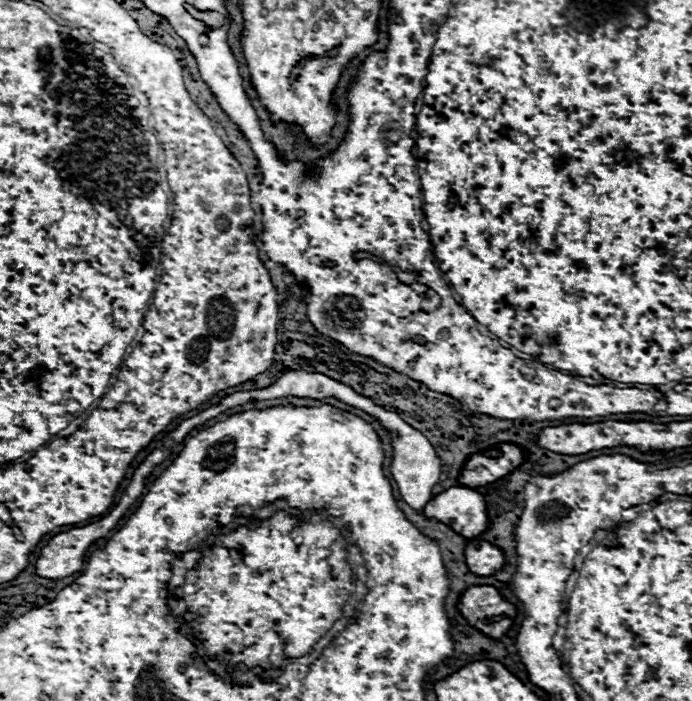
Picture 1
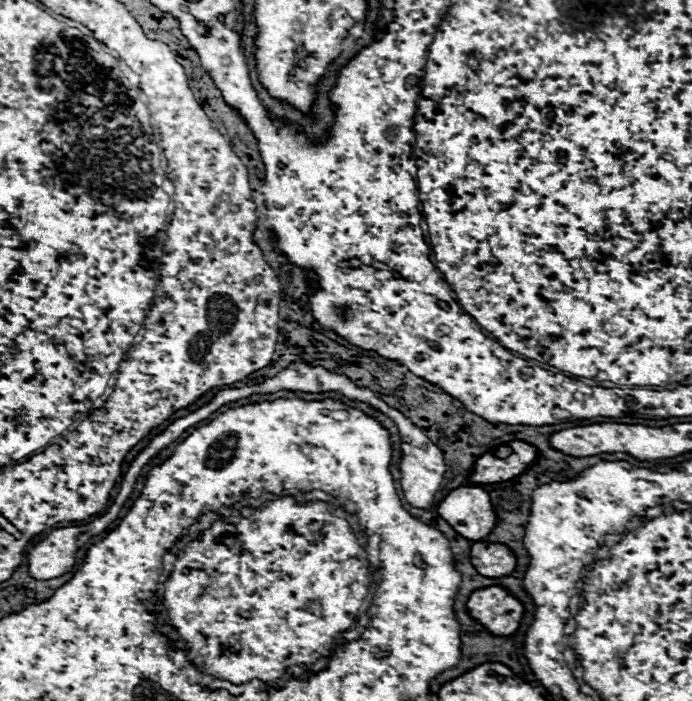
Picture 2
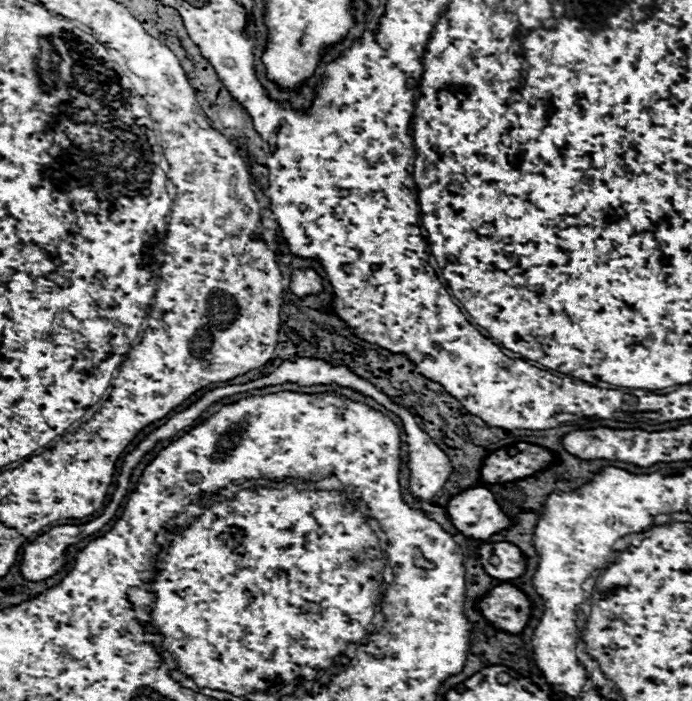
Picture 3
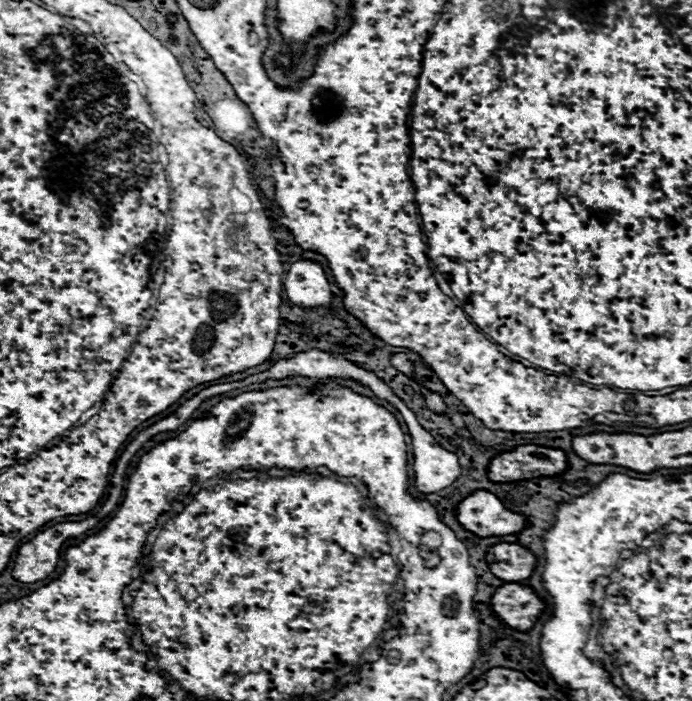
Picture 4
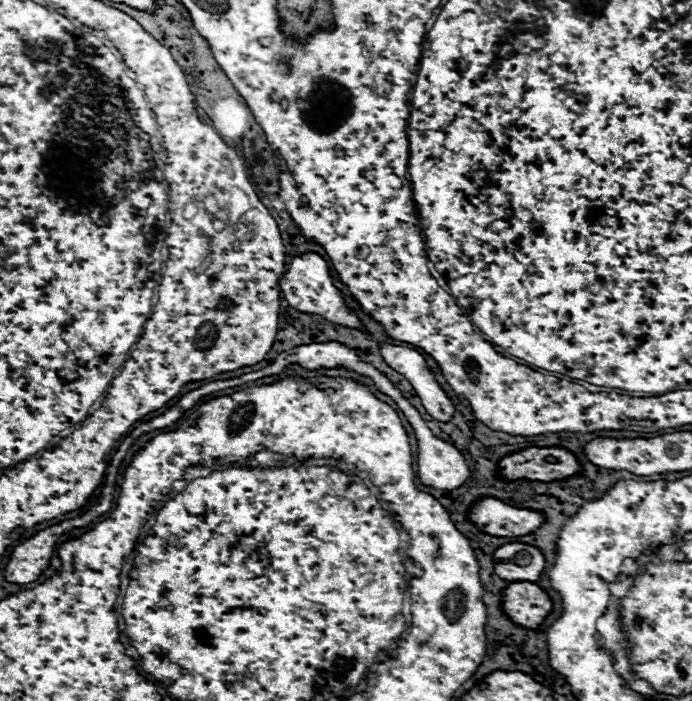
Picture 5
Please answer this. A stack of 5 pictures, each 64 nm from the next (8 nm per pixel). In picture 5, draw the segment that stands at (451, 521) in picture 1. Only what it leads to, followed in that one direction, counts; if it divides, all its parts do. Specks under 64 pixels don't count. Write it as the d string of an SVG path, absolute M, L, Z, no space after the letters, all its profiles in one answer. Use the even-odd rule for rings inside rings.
M482 498L472 510L470 520L492 536L524 536L538 530L546 518L536 510L520 510L496 498Z

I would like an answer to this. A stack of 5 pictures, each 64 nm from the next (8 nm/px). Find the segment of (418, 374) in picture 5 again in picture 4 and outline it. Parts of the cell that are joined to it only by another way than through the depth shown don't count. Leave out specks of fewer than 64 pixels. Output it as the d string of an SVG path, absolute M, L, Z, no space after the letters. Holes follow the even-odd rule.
M396 352L390 356L392 366L396 366L396 370L400 370L406 376L414 376L414 360L410 358L408 352ZM422 390L422 394L424 394L424 402L426 402L426 406L428 406L432 412L436 412L436 414L446 414L448 406L444 404L444 398L442 398L440 394L436 394L436 392L428 392L428 390Z

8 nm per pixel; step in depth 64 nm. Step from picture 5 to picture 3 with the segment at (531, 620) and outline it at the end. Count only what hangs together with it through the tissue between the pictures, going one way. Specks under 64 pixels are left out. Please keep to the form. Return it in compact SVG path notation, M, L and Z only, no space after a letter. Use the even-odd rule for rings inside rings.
M500 584L478 602L484 618L498 630L520 634L532 616L532 600L512 584Z

